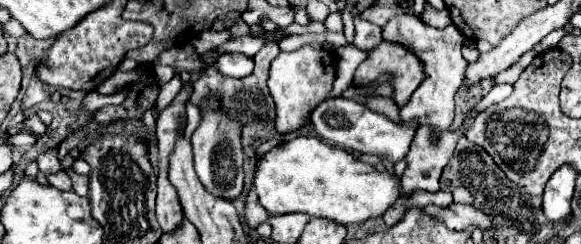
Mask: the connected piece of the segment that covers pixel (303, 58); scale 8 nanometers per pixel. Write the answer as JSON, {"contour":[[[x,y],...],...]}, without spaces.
{"contour":[[[304,45],[292,53],[280,53],[272,61],[268,89],[270,89],[276,109],[278,109],[278,113],[276,113],[276,131],[278,133],[296,133],[302,127],[306,127],[310,121],[312,109],[330,95],[332,81],[336,77],[336,57],[332,55],[332,59],[334,59],[332,69],[324,69],[322,59],[324,59],[322,51],[316,51],[314,47]]]}

